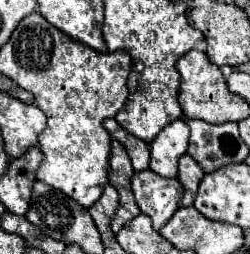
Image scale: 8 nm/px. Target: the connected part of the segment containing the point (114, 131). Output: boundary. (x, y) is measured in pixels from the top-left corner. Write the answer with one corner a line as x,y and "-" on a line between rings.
105,119
103,127
109,131
109,135
113,139
117,139
125,147
125,151
127,151
127,155
129,155
135,171
149,169
149,147
145,145
145,141
129,135
123,127
119,127
119,123
115,119

